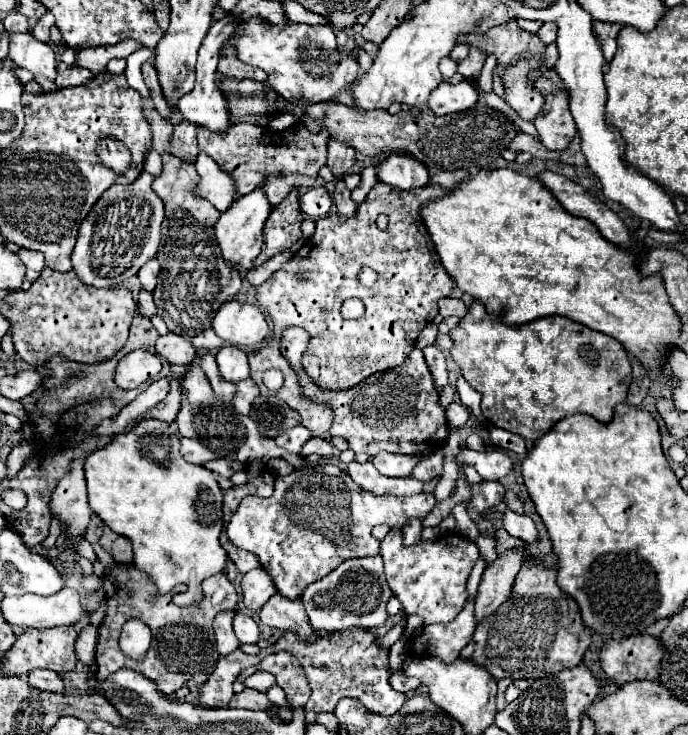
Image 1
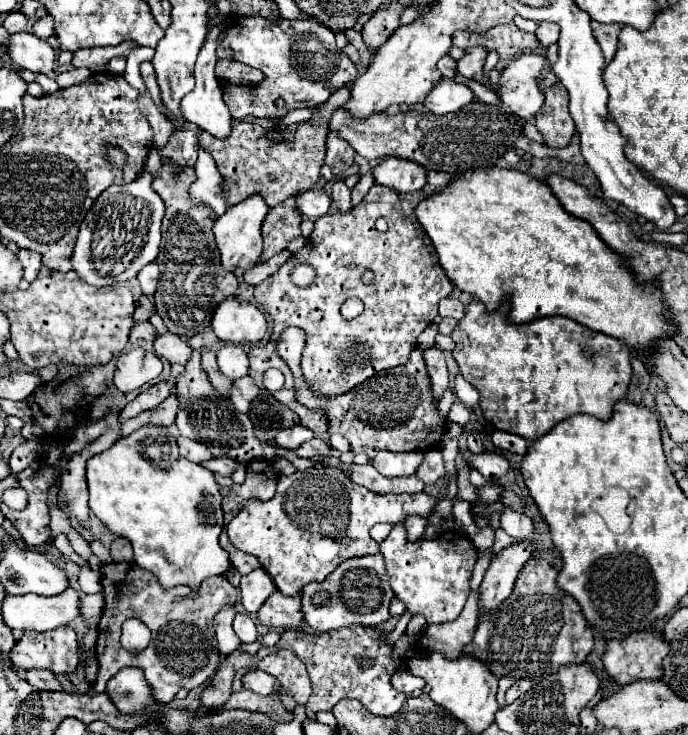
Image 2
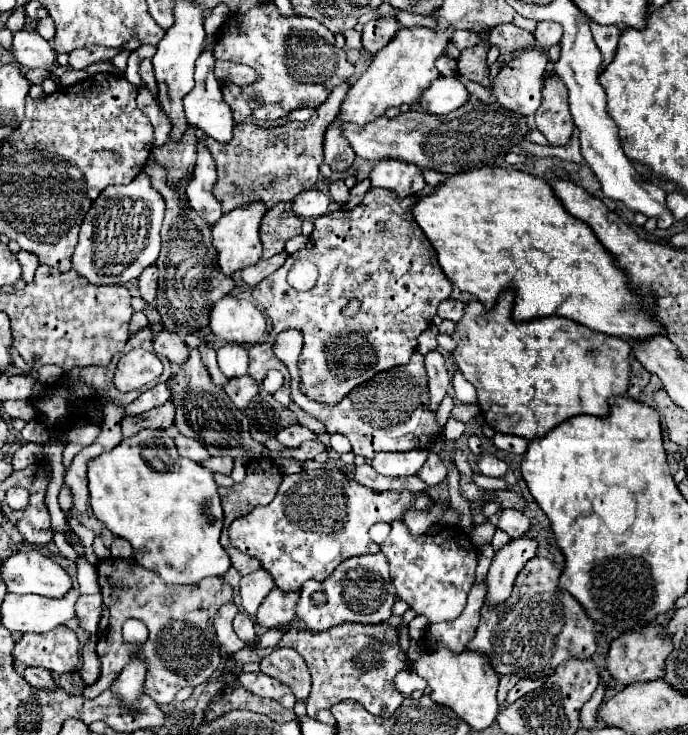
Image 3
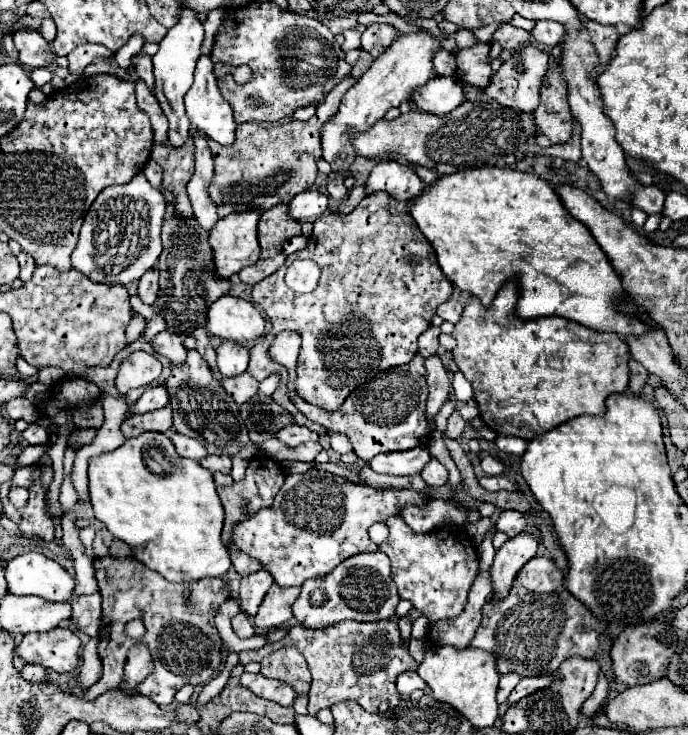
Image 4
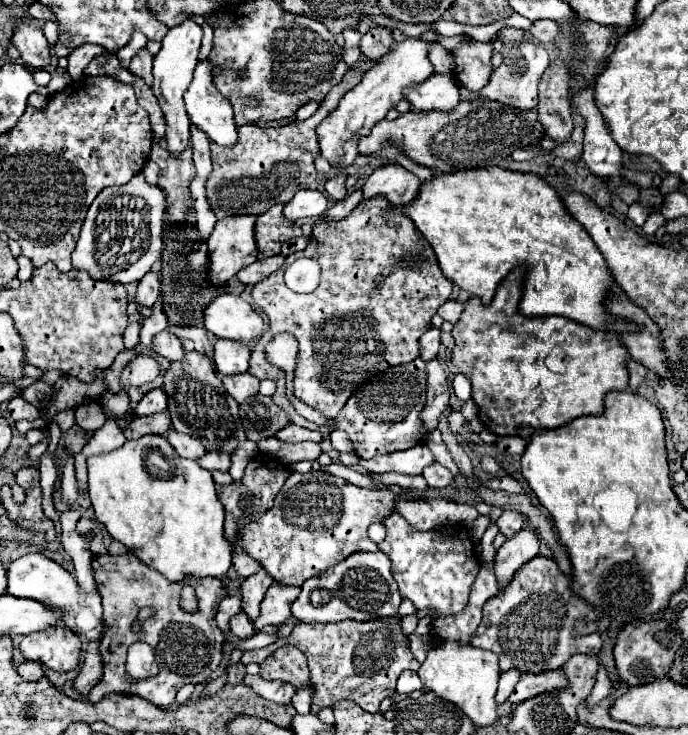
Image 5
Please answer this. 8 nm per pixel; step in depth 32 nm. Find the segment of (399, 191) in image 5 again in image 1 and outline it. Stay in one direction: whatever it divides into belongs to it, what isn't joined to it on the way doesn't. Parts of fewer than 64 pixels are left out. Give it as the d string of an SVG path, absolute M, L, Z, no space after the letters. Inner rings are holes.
M388 156L378 166L378 180L400 190L412 190L426 186L430 174L428 168L424 168L420 160L412 160L412 156Z

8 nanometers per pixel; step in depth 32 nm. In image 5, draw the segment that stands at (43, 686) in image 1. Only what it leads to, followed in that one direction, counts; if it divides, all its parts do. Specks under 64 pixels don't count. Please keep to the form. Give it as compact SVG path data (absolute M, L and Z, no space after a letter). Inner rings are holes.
M24 662L18 666L18 674L24 678L24 680L30 680L30 682L38 682L44 678L44 670L40 664L34 664L34 662Z

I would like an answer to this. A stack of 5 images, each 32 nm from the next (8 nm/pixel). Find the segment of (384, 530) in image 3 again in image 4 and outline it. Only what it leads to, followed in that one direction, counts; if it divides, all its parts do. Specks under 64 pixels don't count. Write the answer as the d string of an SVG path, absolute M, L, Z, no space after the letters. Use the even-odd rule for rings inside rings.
M381 522L373 524L369 528L368 532L370 539L377 545L380 545L382 542L384 542L389 534L387 525Z

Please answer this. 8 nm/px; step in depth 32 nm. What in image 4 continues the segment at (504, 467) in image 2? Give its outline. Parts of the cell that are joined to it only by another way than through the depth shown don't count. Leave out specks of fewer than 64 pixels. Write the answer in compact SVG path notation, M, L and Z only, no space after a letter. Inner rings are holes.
M492 456L482 458L482 460L480 460L480 464L482 464L482 470L484 470L488 476L498 476L498 474L502 474L502 472L504 472L504 464L502 464L500 460L492 458Z

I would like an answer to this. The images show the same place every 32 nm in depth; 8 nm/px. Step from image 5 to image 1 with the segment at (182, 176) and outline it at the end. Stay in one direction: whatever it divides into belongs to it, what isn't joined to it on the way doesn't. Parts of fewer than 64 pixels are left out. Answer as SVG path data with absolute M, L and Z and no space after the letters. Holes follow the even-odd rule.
M182 120L174 126L170 152L188 162L196 160L196 156L200 152L198 144L196 144L196 124L188 124L188 120Z

